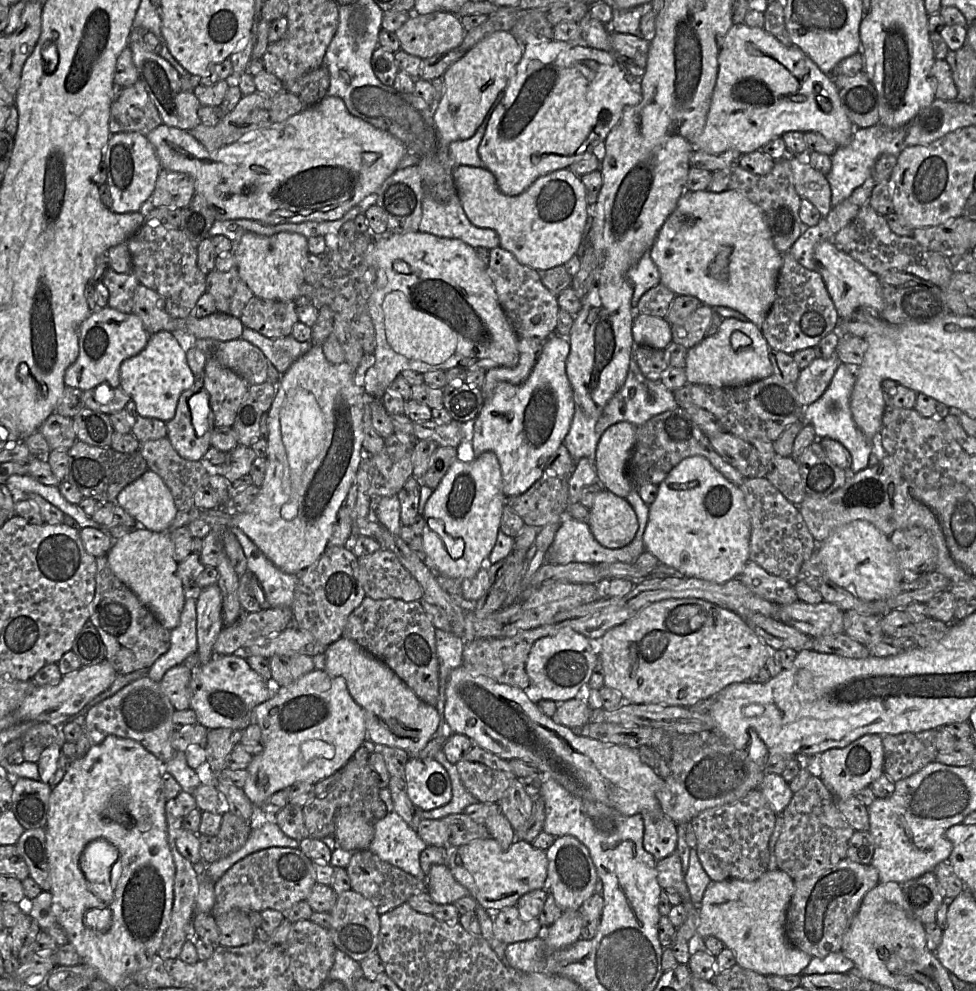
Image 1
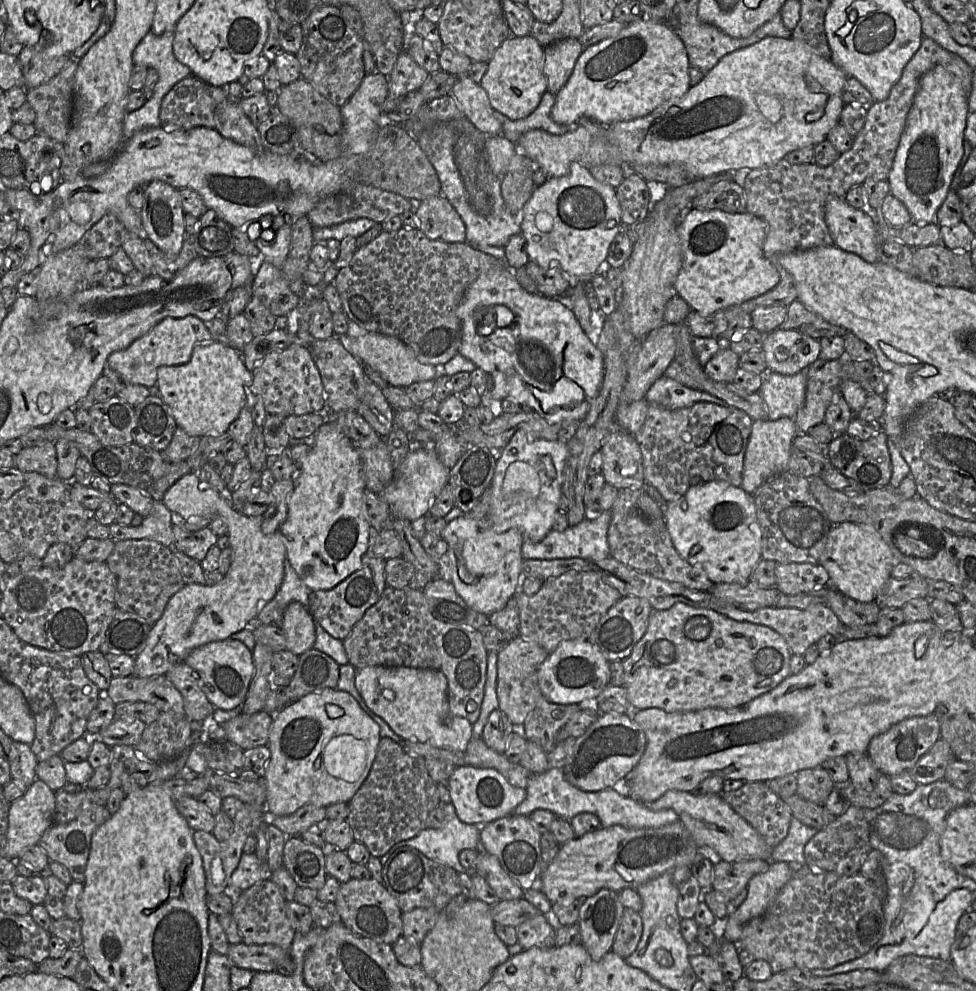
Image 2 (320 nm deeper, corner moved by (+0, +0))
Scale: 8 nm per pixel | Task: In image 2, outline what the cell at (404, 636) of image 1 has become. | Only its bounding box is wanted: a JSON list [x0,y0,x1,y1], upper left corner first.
[343,586,488,725]

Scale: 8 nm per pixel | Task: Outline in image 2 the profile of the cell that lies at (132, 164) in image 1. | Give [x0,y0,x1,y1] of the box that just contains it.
[139,180,188,258]

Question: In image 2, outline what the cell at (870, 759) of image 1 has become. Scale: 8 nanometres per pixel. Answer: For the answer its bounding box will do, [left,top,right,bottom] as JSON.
[866,716,941,776]

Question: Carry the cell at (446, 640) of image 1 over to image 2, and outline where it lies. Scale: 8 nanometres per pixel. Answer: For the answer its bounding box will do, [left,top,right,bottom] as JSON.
[472,652,498,739]

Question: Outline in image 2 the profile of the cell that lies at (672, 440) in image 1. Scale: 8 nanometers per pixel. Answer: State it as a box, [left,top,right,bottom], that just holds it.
[634,402,753,503]

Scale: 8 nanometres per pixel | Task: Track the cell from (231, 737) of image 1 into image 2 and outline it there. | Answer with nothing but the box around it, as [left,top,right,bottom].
[275,648,340,702]

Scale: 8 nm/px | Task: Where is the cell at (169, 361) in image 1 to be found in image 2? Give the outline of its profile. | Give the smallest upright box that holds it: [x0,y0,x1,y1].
[157,343,253,437]

